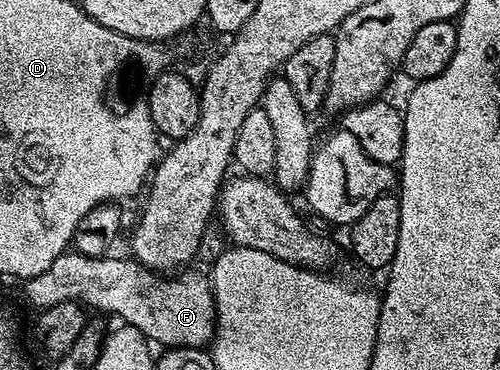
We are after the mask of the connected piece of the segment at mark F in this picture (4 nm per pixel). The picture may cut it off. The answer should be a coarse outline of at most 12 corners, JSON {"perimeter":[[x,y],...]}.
{"perimeter":[[61,254],[21,283],[38,312],[119,314],[162,348],[216,333],[203,275],[161,282],[133,257]]}

